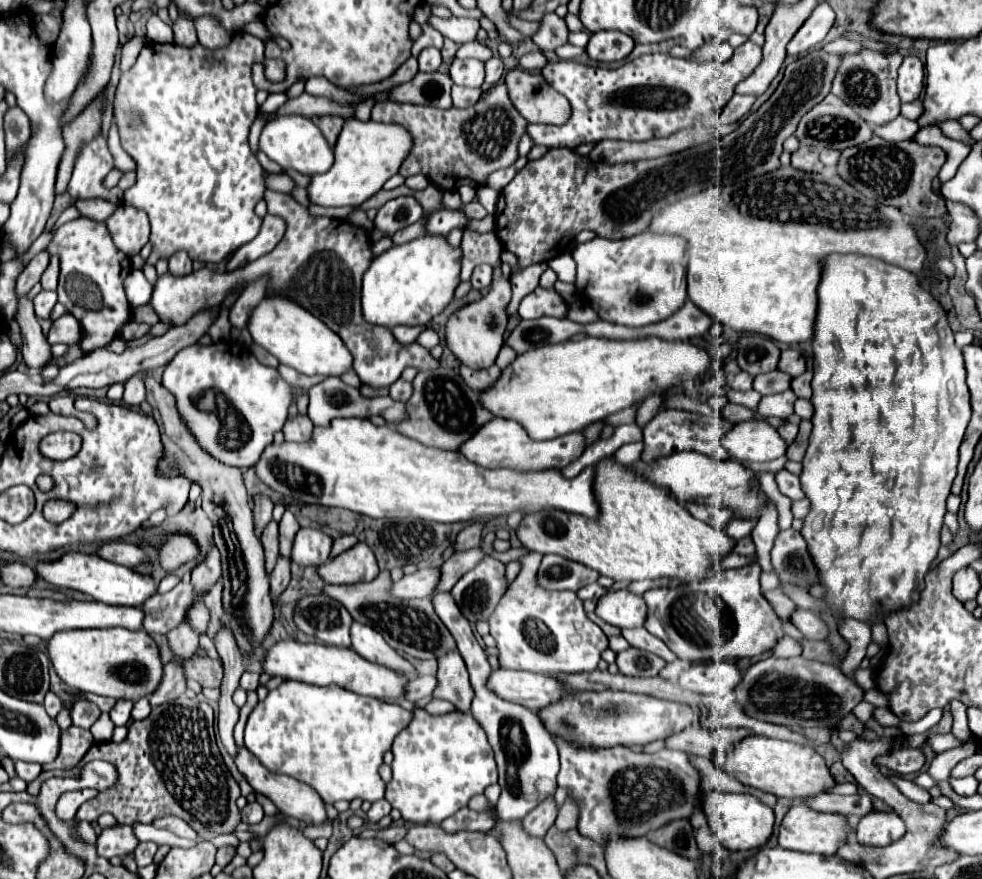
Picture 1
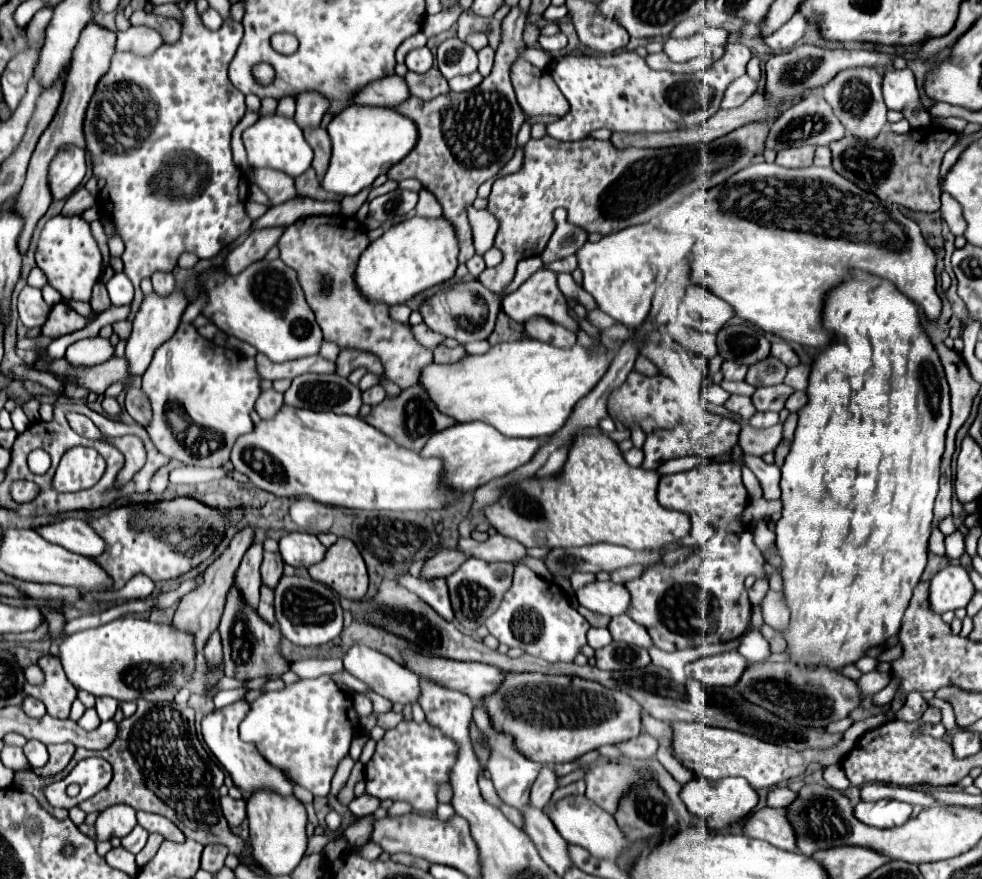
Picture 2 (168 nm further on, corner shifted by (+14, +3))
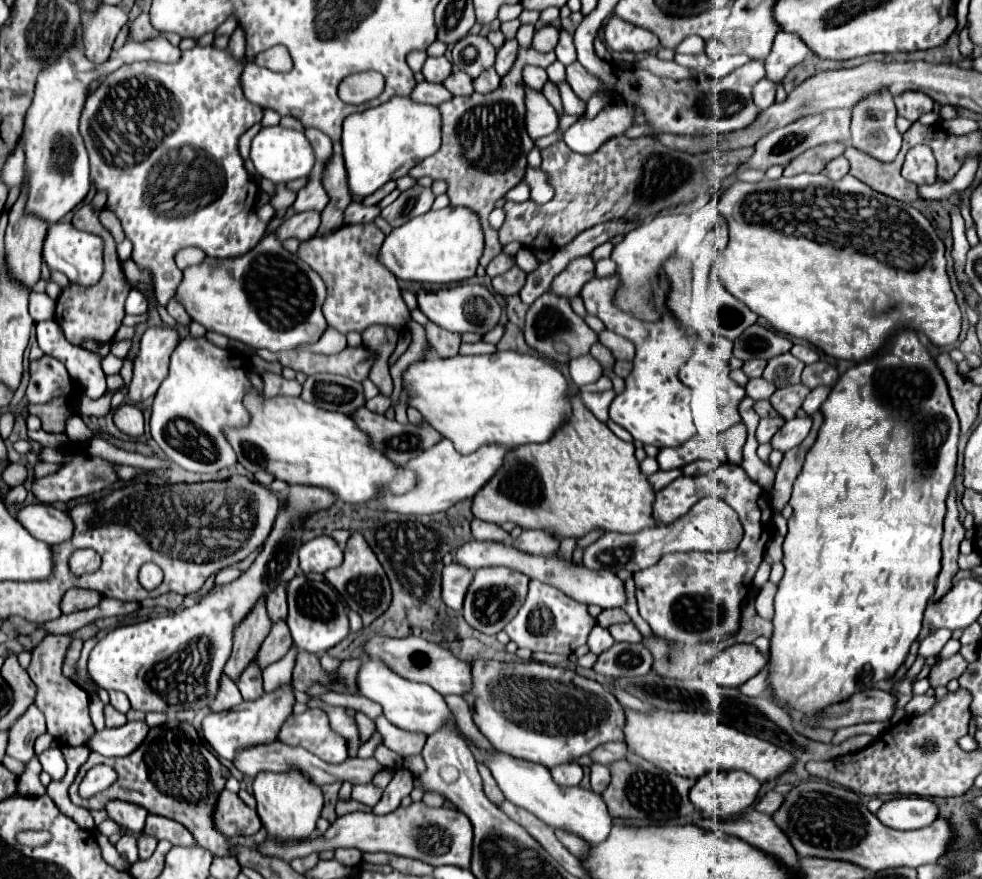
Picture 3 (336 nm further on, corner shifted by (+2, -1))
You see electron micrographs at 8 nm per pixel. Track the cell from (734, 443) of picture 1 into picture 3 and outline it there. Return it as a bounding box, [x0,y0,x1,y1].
[770,416,812,452]

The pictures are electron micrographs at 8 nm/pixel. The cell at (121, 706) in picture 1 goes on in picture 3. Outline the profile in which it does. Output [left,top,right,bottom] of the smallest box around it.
[108,690,130,714]

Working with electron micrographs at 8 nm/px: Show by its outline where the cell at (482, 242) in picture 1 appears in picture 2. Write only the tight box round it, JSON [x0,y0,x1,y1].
[388,6,528,264]

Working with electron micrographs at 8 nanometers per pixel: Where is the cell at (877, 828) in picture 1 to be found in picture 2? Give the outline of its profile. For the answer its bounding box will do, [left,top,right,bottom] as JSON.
[854,800,912,828]

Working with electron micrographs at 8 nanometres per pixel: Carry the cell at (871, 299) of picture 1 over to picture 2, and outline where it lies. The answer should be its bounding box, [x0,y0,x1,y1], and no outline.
[776,272,950,672]

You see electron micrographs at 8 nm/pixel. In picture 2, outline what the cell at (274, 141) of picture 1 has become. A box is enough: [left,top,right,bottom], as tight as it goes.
[242,114,312,178]

